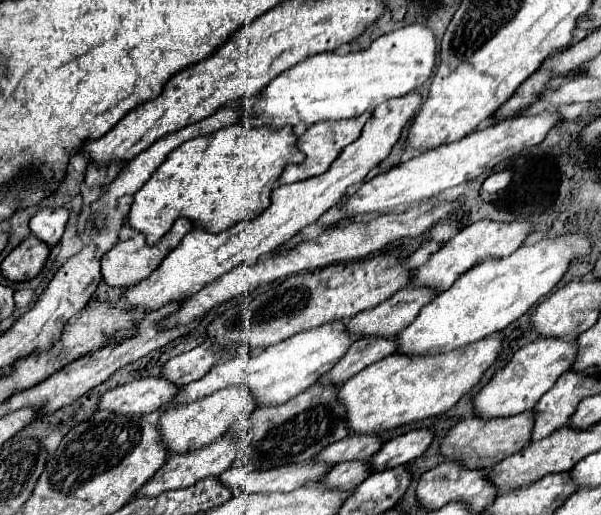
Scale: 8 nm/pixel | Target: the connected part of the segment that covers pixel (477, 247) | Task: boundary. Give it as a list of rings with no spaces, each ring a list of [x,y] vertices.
[[[494,220],[474,222],[474,224],[466,226],[464,230],[460,230],[452,240],[448,240],[436,254],[432,254],[430,260],[424,266],[420,266],[420,268],[414,270],[412,286],[428,284],[430,288],[440,288],[440,292],[444,292],[464,272],[468,272],[470,268],[474,268],[482,260],[510,256],[514,250],[518,250],[522,246],[522,242],[526,240],[526,236],[532,230],[534,230],[532,222],[520,222],[520,220],[516,220],[516,222],[494,222]]]

